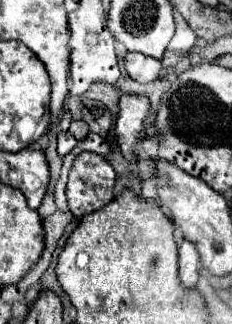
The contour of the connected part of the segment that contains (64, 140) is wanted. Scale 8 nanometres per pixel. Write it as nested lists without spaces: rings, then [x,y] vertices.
[[[59,132],[59,146],[57,146],[59,156],[65,156],[67,152],[71,152],[75,144],[77,144],[77,140],[73,138],[71,132]]]

